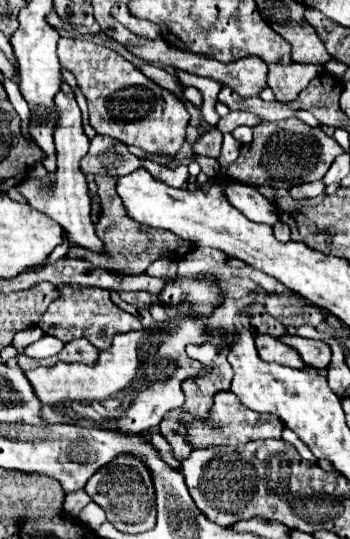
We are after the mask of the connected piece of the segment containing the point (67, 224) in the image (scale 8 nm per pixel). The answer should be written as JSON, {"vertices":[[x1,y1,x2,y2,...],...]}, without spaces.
{"vertices":[[58,92,54,96,54,106,58,112,58,124,56,124,56,132,54,132,54,144,56,144,56,158,58,158,58,168,56,168,56,176,52,176,52,184,48,192,42,192,44,188,48,188,44,184,44,180,36,180,32,178,24,178,22,184,18,186,18,192,26,198,26,202,30,206,34,206,38,212,50,216,52,220,56,220,66,236,70,246,80,246,92,252,104,252,104,244,102,240,96,236,94,232,94,224,90,220,90,196,88,196,88,184,86,184,86,176,80,170,80,160,88,154,88,146,90,140,84,134,84,126,82,126,82,114,78,108,78,102,74,98,74,92]]}

